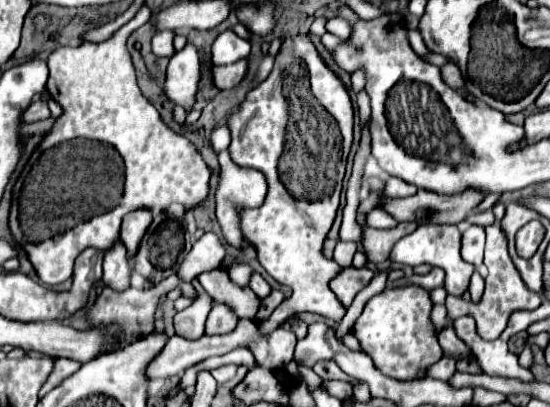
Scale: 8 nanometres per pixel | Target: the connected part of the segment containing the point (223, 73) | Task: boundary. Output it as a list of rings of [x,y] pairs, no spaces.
[[[246,59],[234,63],[234,65],[206,65],[208,73],[210,73],[210,85],[216,89],[230,89],[236,83],[240,83],[240,79],[246,73]]]

